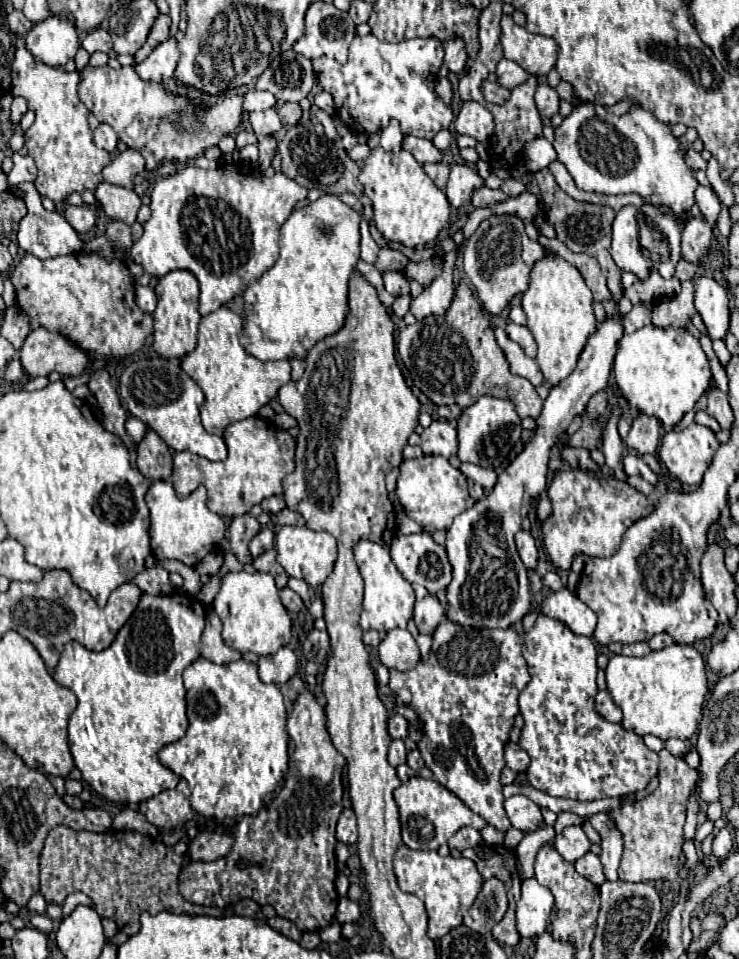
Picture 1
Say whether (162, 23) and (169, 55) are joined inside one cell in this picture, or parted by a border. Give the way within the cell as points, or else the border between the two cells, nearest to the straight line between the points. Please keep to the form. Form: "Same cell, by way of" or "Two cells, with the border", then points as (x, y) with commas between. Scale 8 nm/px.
Two cells, with the border (136, 64), (142, 63), (153, 52), (153, 49), (155, 49), (157, 45), (160, 45), (161, 43), (163, 43), (163, 41), (170, 39)

